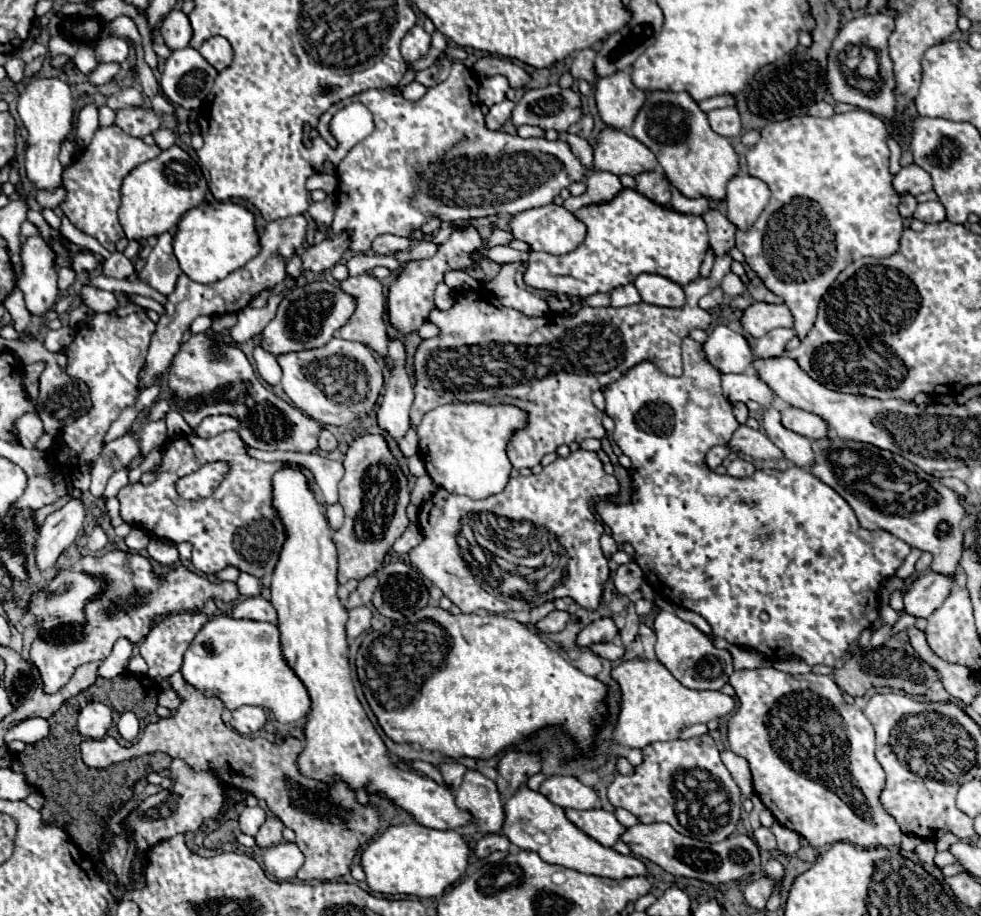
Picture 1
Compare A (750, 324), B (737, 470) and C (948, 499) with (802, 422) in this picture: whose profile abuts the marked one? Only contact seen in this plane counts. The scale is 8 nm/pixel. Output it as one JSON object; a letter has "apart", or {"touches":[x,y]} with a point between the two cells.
{"A":"apart","B":"apart","C":{"touches":[819,438]}}

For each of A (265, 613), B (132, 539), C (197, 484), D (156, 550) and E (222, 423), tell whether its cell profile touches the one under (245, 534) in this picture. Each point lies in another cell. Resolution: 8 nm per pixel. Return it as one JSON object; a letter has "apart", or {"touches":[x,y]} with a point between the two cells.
{"A":"apart","B":{"touches":[143,529]},"C":{"touches":[198,469]},"D":{"touches":[164,539]},"E":{"touches":[214,435]}}

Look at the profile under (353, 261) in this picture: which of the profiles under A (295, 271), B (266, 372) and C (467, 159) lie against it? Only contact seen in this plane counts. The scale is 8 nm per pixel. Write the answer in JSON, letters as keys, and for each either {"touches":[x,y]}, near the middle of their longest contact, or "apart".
{"A":"apart","B":"apart","C":{"touches":[358,252]}}

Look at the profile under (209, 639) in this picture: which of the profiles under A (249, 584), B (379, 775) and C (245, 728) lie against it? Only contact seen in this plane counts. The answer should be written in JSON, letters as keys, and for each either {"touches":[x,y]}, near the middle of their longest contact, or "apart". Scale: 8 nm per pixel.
{"A":"apart","B":{"touches":[293,670]},"C":{"touches":[251,705]}}

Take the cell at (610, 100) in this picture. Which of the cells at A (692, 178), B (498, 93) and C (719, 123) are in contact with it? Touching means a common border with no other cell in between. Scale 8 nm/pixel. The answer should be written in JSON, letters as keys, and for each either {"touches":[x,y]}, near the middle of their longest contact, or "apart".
{"A":{"touches":[637,112]},"B":"apart","C":"apart"}

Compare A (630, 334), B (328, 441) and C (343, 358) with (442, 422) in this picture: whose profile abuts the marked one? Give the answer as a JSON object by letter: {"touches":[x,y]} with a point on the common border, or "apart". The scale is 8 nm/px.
{"A":{"touches":[486,403]},"B":"apart","C":"apart"}

